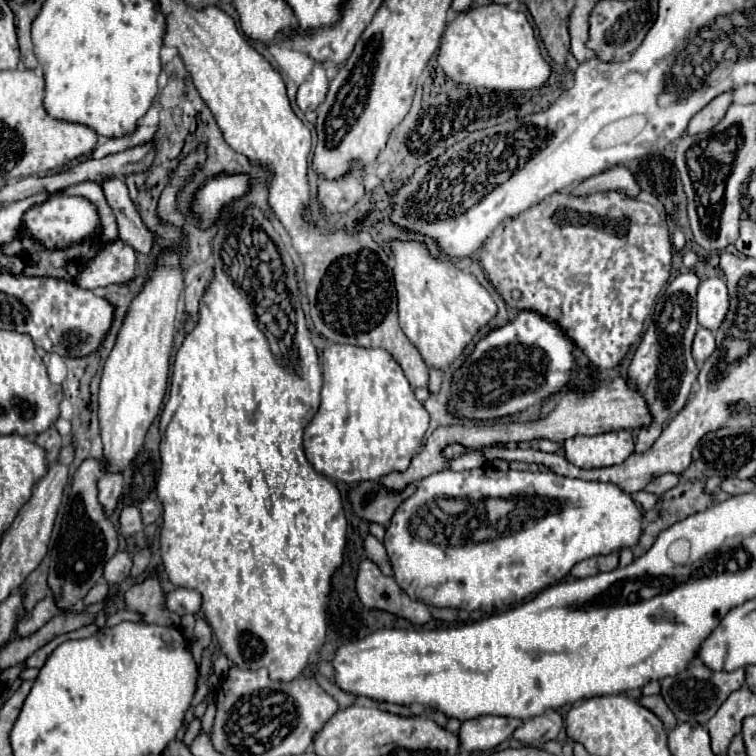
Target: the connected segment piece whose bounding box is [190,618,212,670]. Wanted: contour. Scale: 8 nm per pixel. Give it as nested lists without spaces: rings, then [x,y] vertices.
[[[203,618],[196,620],[194,637],[196,642],[190,644],[190,650],[200,670],[202,652],[210,645],[212,639],[211,628]]]

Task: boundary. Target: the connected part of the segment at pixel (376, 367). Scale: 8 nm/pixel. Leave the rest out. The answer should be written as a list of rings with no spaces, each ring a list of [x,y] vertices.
[[[330,343],[322,351],[322,405],[304,431],[306,457],[314,469],[332,481],[358,483],[362,479],[378,479],[390,471],[404,471],[422,447],[422,437],[428,429],[428,413],[414,397],[408,379],[398,361],[386,349],[366,349],[358,345]]]

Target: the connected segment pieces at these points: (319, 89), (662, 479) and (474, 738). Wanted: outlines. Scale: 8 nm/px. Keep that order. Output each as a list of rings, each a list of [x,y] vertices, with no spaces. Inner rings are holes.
[[[318,63],[310,77],[298,87],[298,95],[296,95],[296,103],[302,111],[314,111],[326,97],[328,91],[328,77],[326,77],[326,69],[322,67],[322,63]]]
[[[666,473],[666,475],[660,475],[658,479],[650,481],[650,483],[646,485],[646,491],[648,491],[648,493],[654,493],[654,495],[660,497],[660,495],[666,493],[670,487],[674,487],[678,481],[680,481],[678,475],[674,475],[674,473]]]
[[[482,715],[476,719],[468,719],[460,727],[460,749],[466,751],[490,751],[508,739],[514,729],[522,725],[522,719],[498,717],[498,715]]]

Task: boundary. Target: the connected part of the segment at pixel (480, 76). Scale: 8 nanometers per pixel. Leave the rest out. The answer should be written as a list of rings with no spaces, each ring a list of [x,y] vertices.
[[[498,3],[470,7],[468,11],[456,15],[440,37],[438,65],[458,83],[498,91],[536,89],[542,87],[550,75],[550,67],[540,55],[526,15],[520,11],[510,11],[506,5]]]

